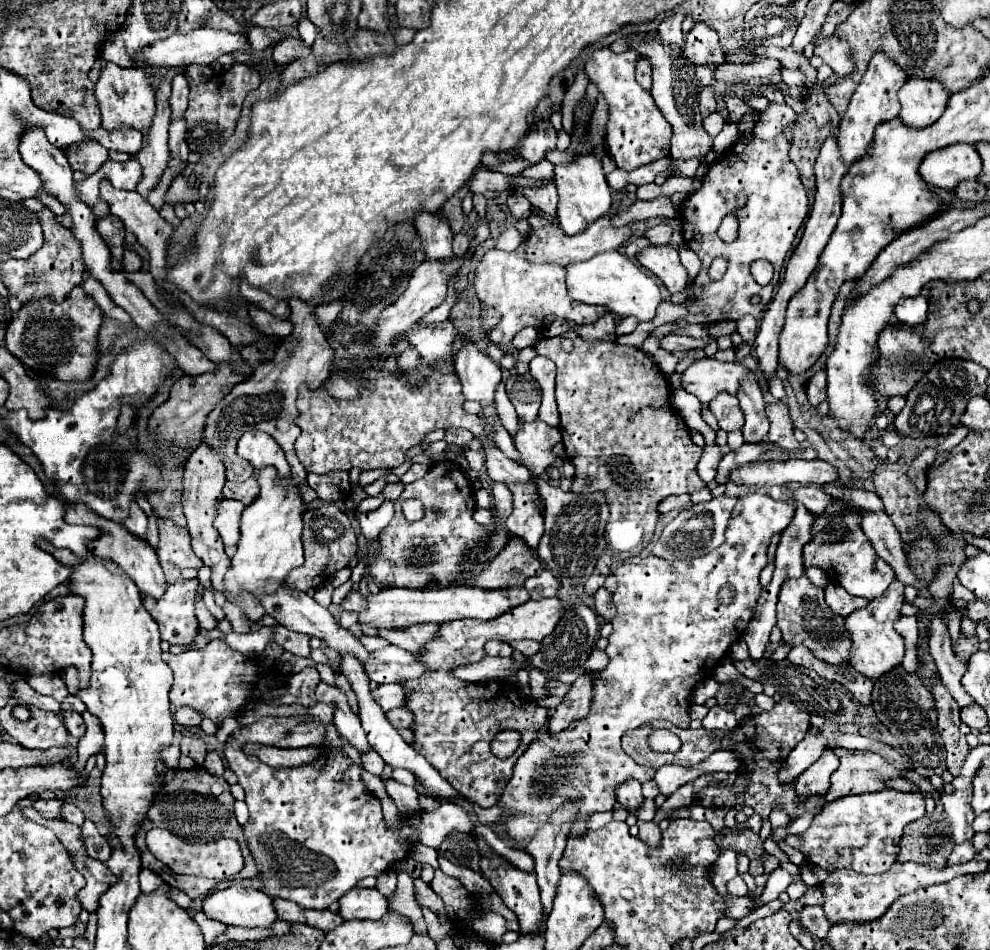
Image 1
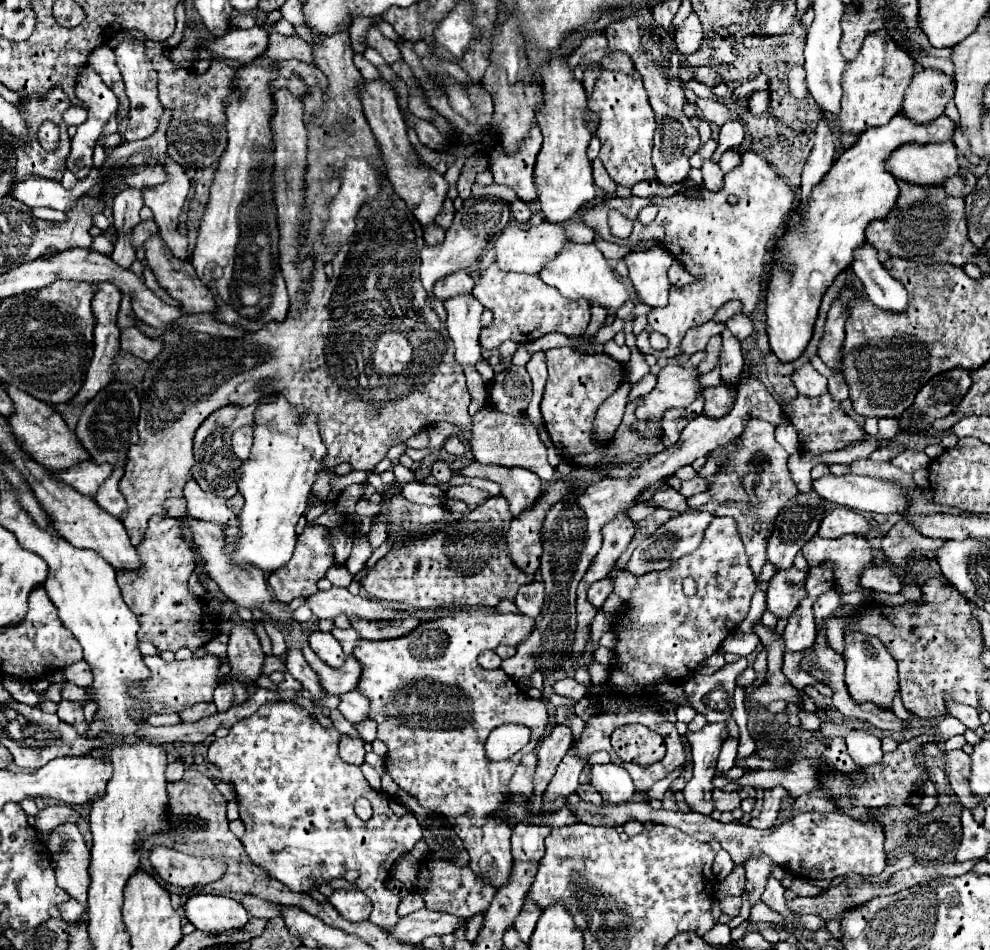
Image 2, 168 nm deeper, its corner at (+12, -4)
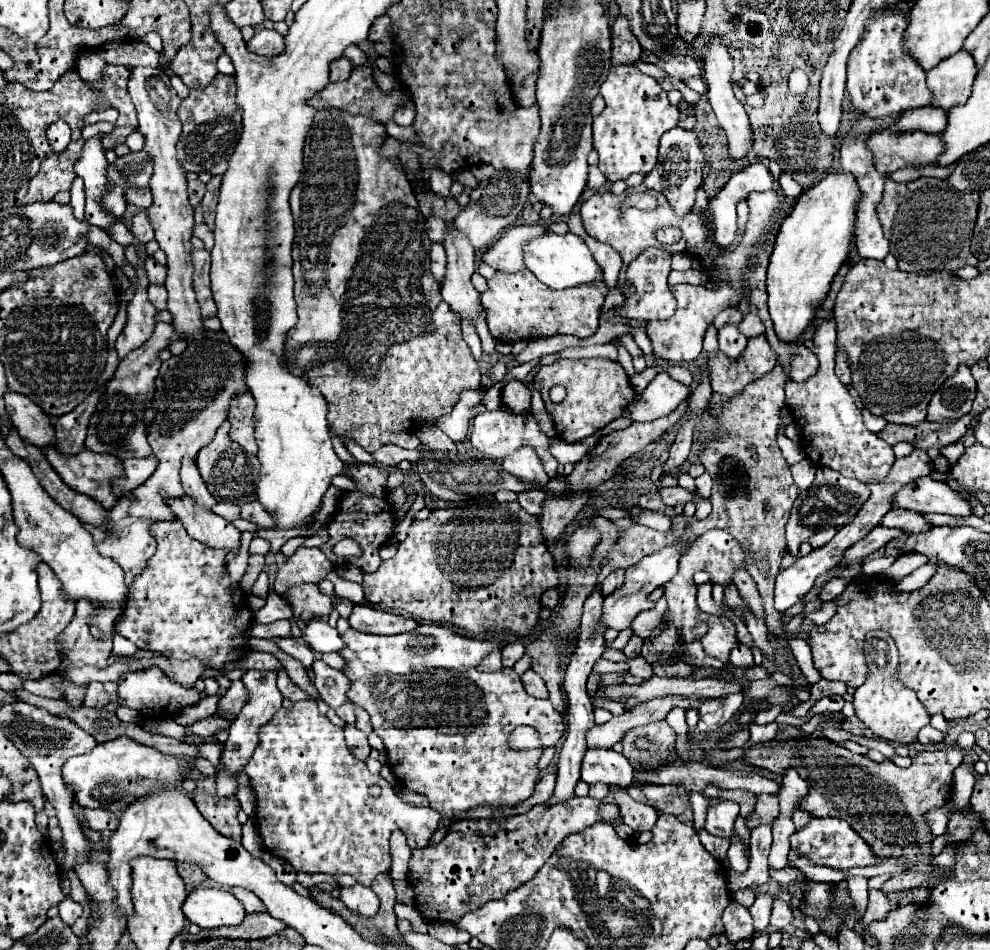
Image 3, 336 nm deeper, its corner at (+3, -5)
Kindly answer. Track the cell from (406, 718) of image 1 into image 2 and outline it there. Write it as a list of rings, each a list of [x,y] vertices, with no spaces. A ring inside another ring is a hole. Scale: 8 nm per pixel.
[[[362,720],[360,724],[356,724],[356,730],[364,742],[370,744],[376,740],[376,724],[372,720]]]

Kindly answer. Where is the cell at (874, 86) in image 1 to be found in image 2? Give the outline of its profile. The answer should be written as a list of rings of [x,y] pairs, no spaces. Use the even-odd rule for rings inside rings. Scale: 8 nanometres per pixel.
[[[884,30],[870,34],[862,50],[848,62],[842,76],[842,112],[838,116],[840,128],[850,134],[862,134],[866,128],[882,126],[892,120],[902,108],[904,92],[914,76],[914,60],[908,52],[898,48]]]

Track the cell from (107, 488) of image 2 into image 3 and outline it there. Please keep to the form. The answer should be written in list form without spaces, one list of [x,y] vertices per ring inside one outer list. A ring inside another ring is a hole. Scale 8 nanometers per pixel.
[[[151,455],[151,457],[145,457],[145,459],[129,459],[129,461],[123,461],[123,475],[121,477],[115,477],[111,481],[111,489],[117,497],[121,497],[123,493],[135,489],[137,485],[145,483],[151,475],[153,475],[153,469],[157,467],[157,459]]]

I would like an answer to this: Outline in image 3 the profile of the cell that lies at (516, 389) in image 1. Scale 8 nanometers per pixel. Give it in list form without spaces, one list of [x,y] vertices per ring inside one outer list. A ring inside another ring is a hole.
[[[509,381],[503,387],[503,405],[511,413],[529,413],[531,411],[531,391],[523,381]]]

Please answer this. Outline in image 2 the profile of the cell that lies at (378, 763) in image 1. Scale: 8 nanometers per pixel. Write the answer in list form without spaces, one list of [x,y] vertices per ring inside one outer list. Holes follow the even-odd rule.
[[[342,736],[340,738],[340,756],[342,760],[348,760],[350,764],[360,766],[364,762],[364,742],[358,736],[356,738]]]

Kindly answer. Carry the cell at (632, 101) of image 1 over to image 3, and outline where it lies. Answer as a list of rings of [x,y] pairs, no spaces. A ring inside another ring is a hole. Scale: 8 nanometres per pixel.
[[[635,65],[611,67],[599,93],[605,99],[603,113],[593,117],[593,147],[599,153],[599,169],[609,181],[625,181],[633,173],[649,175],[657,163],[659,139],[677,125],[679,109],[669,103],[667,91]]]

